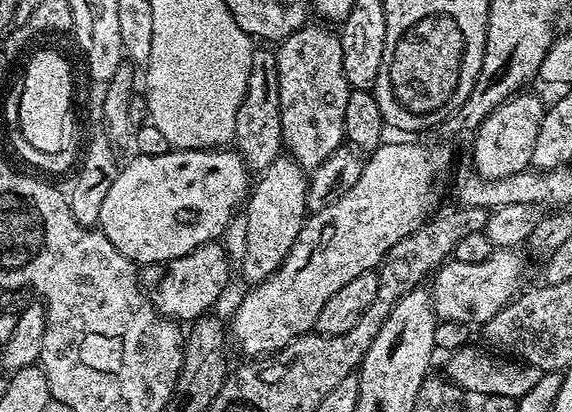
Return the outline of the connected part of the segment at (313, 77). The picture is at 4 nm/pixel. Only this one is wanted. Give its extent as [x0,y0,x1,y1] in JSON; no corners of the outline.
[276,24,349,172]

